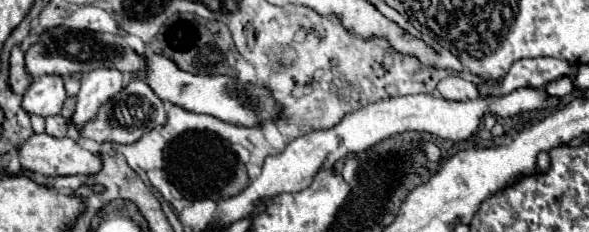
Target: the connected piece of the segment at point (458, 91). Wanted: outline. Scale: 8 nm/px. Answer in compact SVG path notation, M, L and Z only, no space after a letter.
M447 76L443 78L439 84L437 84L437 92L447 98L447 100L475 100L479 98L479 88L469 82L469 80L463 80L461 76Z

